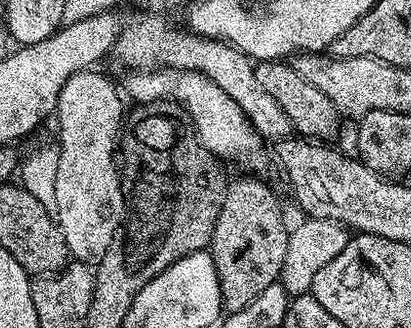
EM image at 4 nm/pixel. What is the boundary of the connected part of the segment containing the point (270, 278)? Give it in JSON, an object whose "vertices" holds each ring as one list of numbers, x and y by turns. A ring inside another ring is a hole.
{"vertices":[[244,177,229,182,226,197,223,198,223,209,219,213,218,223,208,246,215,271,218,273,221,304,227,312,245,308,259,293,279,280,289,244,289,230,289,224,286,225,282,207,275,193,262,180]]}

